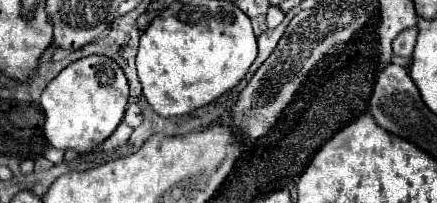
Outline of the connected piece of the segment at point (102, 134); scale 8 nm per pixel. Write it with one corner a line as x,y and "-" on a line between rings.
102,55
74,61
54,77
42,91
40,107
44,111
44,137
50,147
60,151
90,153
108,139
124,117
128,105
128,81
116,61

